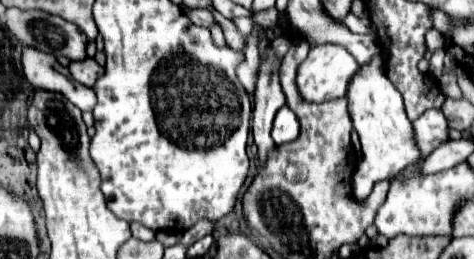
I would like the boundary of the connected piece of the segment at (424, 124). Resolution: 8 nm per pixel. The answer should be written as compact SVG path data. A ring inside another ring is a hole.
M426 110L418 120L412 122L416 130L416 142L420 144L424 158L442 142L448 140L448 124L440 110Z

